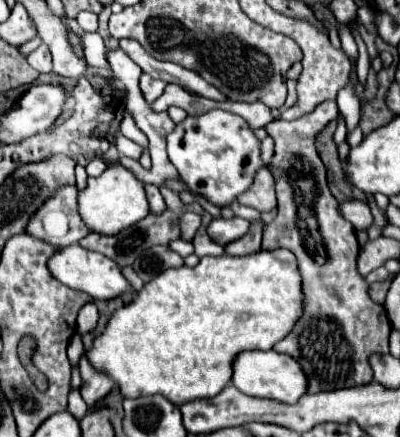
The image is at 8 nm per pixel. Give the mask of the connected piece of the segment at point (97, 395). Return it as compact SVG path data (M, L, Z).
M81 358L81 362L79 362L79 372L81 372L81 380L83 380L83 384L79 388L81 396L87 402L87 406L93 408L113 390L115 384L111 384L109 378L103 378L103 374L95 374L95 370L91 370L91 364L85 358Z

